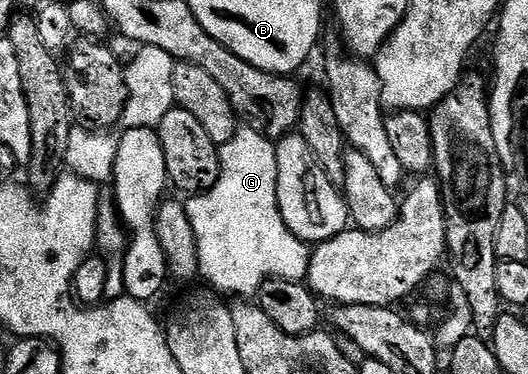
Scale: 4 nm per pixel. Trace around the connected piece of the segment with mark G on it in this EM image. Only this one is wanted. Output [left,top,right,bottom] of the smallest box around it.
[185,125,310,297]

